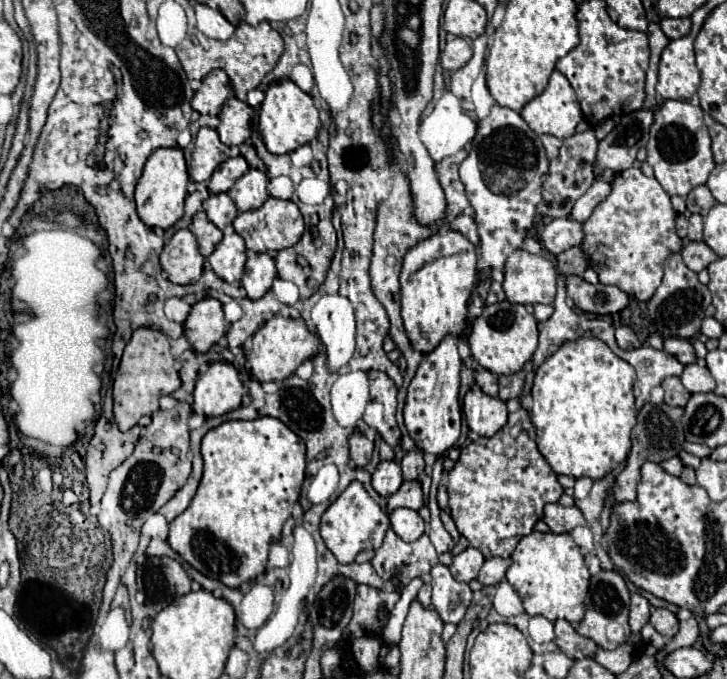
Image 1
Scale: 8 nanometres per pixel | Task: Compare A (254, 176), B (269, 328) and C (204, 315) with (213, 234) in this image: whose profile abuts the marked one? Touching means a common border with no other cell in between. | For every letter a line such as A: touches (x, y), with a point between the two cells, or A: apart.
A: apart
B: apart
C: apart

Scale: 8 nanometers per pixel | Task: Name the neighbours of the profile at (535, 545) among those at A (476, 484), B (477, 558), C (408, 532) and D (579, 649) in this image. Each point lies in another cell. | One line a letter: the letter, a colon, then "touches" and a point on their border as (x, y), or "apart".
A: touches (519, 541)
B: apart
C: apart
D: touches (565, 620)

